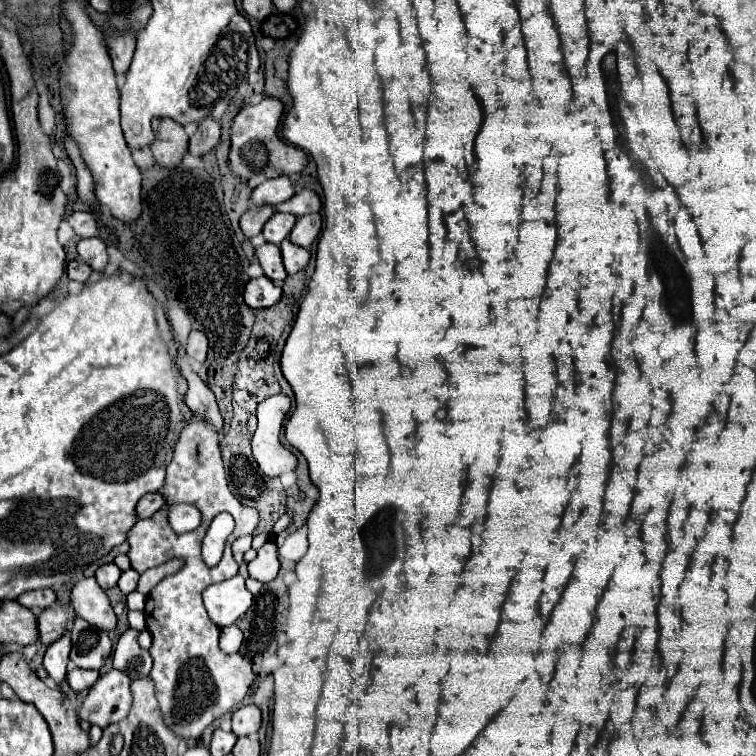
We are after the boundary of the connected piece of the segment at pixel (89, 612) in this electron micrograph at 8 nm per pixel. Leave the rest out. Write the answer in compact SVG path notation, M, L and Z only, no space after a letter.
M94 577L80 579L72 589L72 607L78 617L92 623L94 627L112 633L116 629L118 617L112 611L108 595L100 589Z

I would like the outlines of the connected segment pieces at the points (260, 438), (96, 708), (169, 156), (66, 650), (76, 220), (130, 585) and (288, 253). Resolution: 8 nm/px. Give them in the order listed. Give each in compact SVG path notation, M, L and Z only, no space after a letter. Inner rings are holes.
M286 393L272 395L258 405L258 429L252 439L252 453L268 477L278 477L296 469L296 457L280 441L286 413L290 411L290 397Z
M110 669L88 691L80 709L80 719L104 729L124 719L124 715L130 711L130 705L132 695L128 675L124 675L124 671Z
M160 117L152 121L152 131L154 131L152 153L156 163L162 163L162 167L168 169L180 165L188 149L188 135L184 127L168 117Z
M64 635L64 639L52 643L44 655L44 667L48 675L54 679L56 687L60 687L66 681L68 673L68 661L70 661L70 635Z
M78 211L78 213L72 213L68 217L68 221L70 221L70 225L72 225L72 229L76 231L78 237L100 237L102 235L100 223L92 213Z
M134 569L124 571L124 573L122 573L122 577L120 577L120 581L118 581L120 591L122 591L122 593L126 593L126 595L128 595L128 593L132 593L132 591L136 591L138 579L140 579L140 573L136 573Z
M286 239L282 245L282 259L284 259L284 267L288 271L288 275L294 275L298 273L300 269L304 269L310 261L310 251L304 249L304 247L298 247L294 245L290 239Z

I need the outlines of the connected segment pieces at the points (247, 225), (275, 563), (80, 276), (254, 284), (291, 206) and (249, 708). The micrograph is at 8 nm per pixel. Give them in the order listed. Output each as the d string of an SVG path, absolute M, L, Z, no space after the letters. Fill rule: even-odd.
M252 205L252 207L242 215L242 219L240 219L240 227L242 227L244 235L246 235L246 237L256 237L256 235L262 231L264 223L266 223L272 215L274 215L274 207L272 207L272 205L260 205L260 207Z
M268 541L268 543L264 543L262 549L258 549L258 557L248 563L248 571L250 571L250 577L260 579L262 583L268 583L278 575L280 561L278 561L274 541Z
M74 259L74 261L70 261L70 263L68 263L66 273L68 273L68 277L70 277L70 279L80 281L80 283L86 283L86 281L88 281L88 277L90 277L90 273L92 273L92 267L88 267L88 263L84 263L84 261Z
M268 277L250 279L250 283L244 289L244 299L252 309L264 309L278 303L282 297L282 289L270 281Z
M304 189L304 191L296 193L292 199L284 201L284 203L278 203L276 211L292 213L296 217L302 217L302 215L308 215L308 213L318 213L320 207L322 207L322 203L320 203L320 197L316 195L316 191Z
M254 703L240 707L240 709L232 715L232 731L234 731L238 737L258 733L260 725L262 725L262 711L260 711L260 707L256 707Z

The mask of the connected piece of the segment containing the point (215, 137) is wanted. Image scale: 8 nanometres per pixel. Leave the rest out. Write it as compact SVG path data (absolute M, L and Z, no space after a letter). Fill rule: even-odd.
M206 117L204 121L198 123L198 131L194 137L190 137L190 151L196 155L208 153L214 145L220 141L220 123L214 117Z

